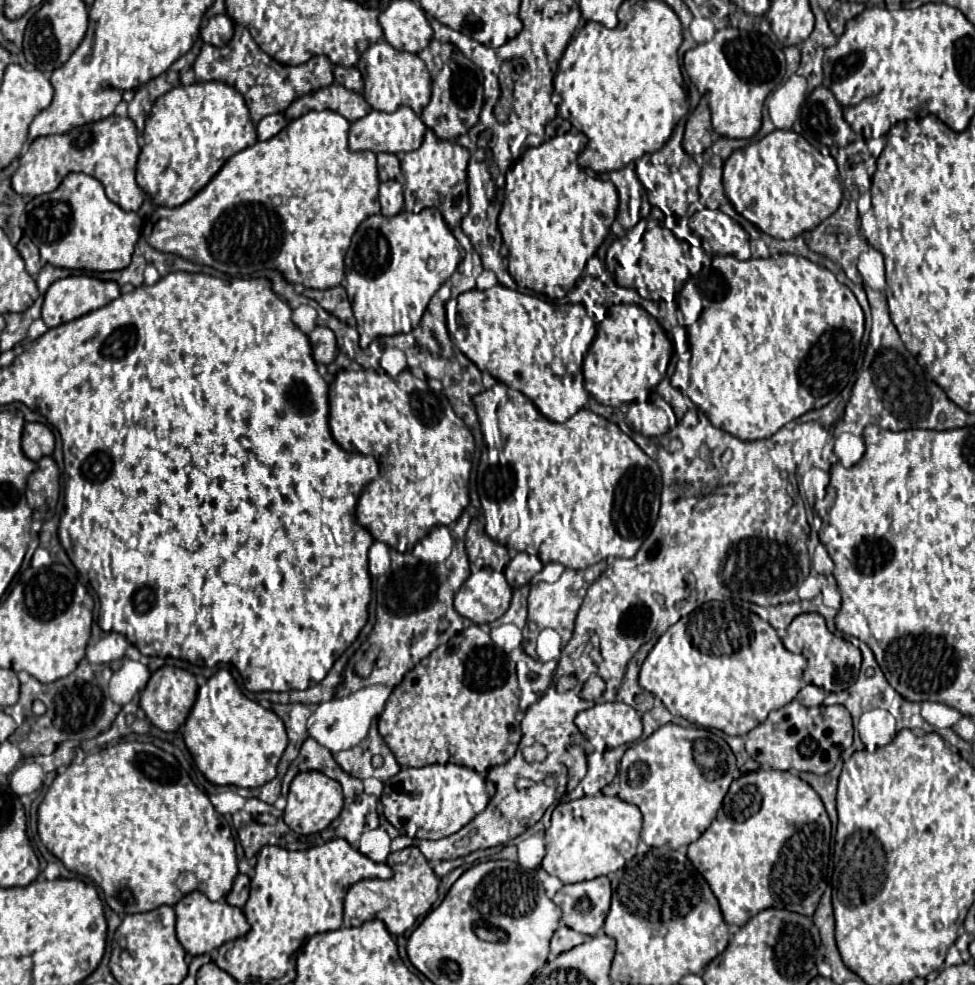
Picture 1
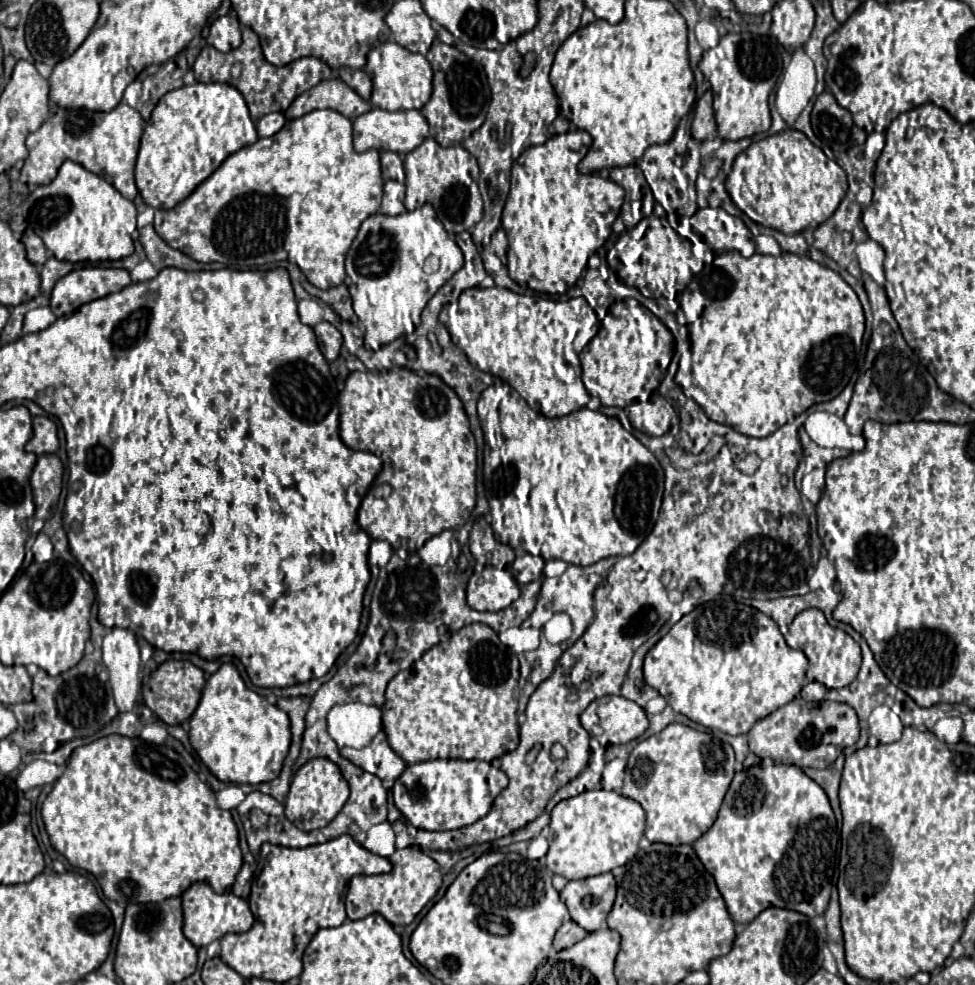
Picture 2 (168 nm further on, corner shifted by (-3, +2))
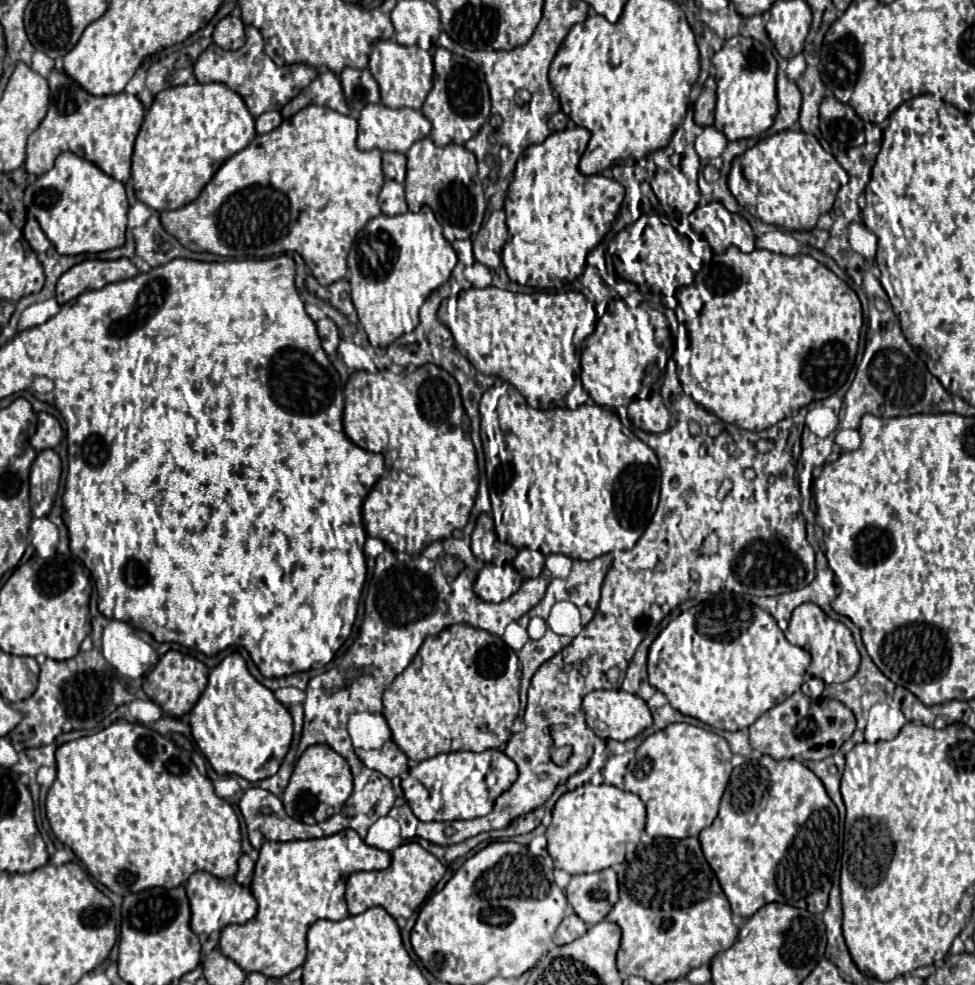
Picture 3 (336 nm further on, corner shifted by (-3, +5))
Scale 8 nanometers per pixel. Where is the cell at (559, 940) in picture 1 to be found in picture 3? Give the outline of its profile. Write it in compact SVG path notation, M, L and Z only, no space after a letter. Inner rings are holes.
M570 914L562 920L562 924L558 926L556 930L556 936L554 936L554 942L556 944L570 944L574 942L576 938L580 938L582 934L586 934L588 926L576 916L576 914Z

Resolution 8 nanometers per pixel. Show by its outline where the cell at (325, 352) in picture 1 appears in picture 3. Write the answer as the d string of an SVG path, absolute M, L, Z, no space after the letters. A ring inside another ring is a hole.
M322 318L316 322L318 336L322 340L322 348L326 354L336 354L336 348L340 344L340 332L338 326L330 318Z

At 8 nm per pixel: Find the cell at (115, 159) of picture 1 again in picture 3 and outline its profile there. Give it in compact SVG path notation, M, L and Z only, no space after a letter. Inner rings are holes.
M52 70L52 74L48 76L48 84L50 108L42 124L28 136L24 162L26 172L42 176L54 166L54 160L62 152L72 152L84 160L90 160L118 182L126 184L132 170L134 140L144 120L142 102L136 96L124 92L114 96L92 96L60 70Z

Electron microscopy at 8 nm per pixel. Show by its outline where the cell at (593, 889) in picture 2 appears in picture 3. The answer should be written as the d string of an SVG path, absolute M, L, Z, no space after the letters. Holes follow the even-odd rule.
M612 868L594 874L578 874L572 876L566 898L572 904L574 912L586 922L586 926L594 926L606 918L612 910L618 894L618 878Z

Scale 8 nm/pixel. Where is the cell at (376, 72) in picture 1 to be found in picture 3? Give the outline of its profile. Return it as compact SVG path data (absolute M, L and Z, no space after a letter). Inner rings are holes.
M382 40L370 54L370 72L380 86L380 98L388 108L414 108L420 110L424 104L434 78L432 54L418 46L402 46L394 40Z

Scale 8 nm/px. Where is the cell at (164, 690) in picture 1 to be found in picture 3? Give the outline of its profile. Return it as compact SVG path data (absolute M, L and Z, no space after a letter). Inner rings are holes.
M170 650L170 652L166 652L166 654L160 658L160 662L156 664L156 668L154 668L154 670L148 674L148 678L143 681L142 690L146 692L146 696L148 696L154 704L158 704L158 706L162 708L162 712L164 712L166 716L182 718L184 714L188 714L188 712L194 708L196 700L200 698L202 690L206 688L206 682L208 682L208 668L206 668L202 662L190 658L190 656L182 654L182 652Z

